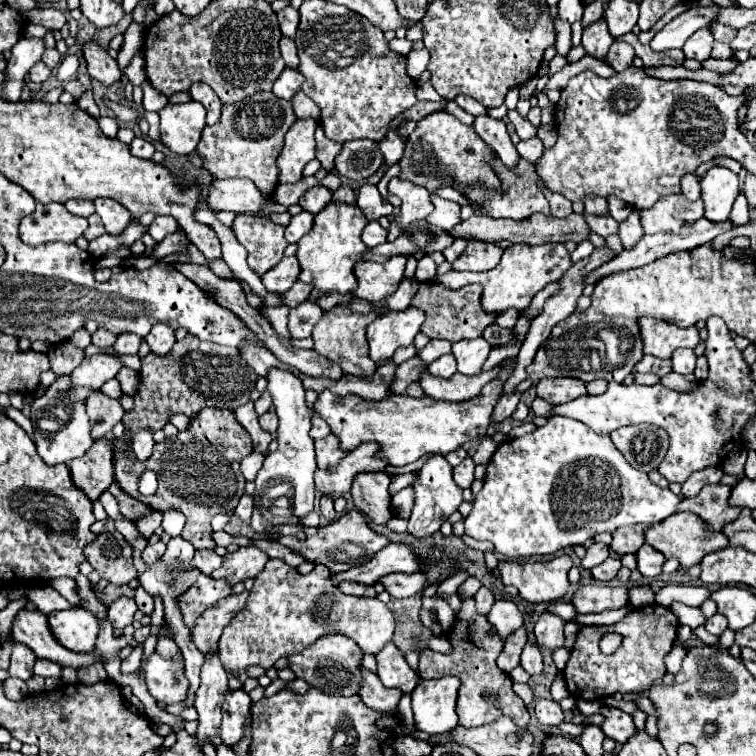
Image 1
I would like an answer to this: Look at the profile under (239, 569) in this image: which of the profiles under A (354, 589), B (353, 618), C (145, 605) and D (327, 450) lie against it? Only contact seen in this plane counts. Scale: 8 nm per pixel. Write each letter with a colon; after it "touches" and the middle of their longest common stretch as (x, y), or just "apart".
A: apart
B: touches (262, 569)
C: apart
D: apart

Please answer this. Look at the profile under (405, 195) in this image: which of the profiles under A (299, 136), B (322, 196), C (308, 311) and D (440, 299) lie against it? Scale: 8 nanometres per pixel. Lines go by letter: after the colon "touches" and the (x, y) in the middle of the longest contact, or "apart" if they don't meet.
A: apart
B: apart
C: apart
D: apart

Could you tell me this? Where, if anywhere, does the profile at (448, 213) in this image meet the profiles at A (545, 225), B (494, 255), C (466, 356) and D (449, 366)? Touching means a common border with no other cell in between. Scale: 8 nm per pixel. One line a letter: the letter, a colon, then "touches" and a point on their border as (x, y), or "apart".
A: touches (455, 226)
B: apart
C: apart
D: apart

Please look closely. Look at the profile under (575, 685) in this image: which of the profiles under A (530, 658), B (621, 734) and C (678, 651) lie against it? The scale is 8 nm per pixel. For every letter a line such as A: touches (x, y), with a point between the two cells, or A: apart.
A: apart
B: touches (589, 700)
C: touches (665, 656)

